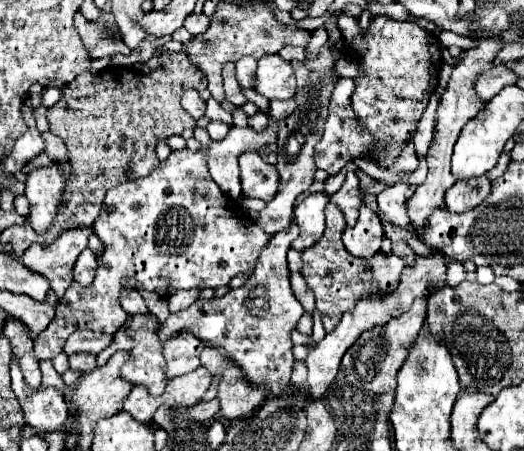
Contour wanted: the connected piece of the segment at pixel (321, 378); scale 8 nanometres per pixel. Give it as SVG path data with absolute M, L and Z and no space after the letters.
M432 251L428 257L416 257L416 261L410 267L404 267L402 275L400 275L400 283L392 293L384 293L384 295L372 295L372 297L362 297L358 299L358 303L354 305L352 311L346 311L342 315L342 321L338 323L338 327L328 333L306 357L306 365L308 365L308 391L314 399L324 397L326 389L330 387L330 383L334 381L342 355L348 351L348 347L364 333L370 331L374 327L386 325L390 319L406 313L410 309L410 305L414 303L416 297L428 297L434 291L440 291L446 287L446 269L448 269L450 259L446 259L440 251Z

